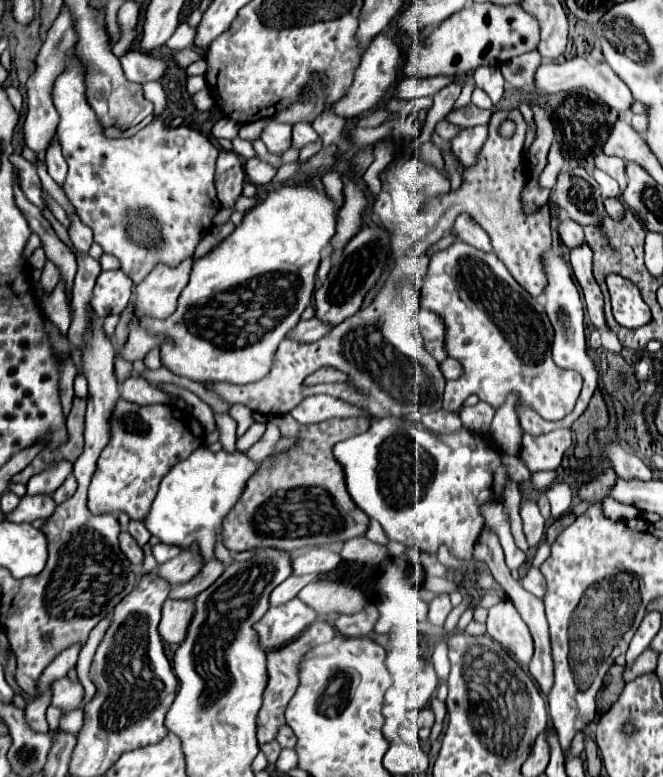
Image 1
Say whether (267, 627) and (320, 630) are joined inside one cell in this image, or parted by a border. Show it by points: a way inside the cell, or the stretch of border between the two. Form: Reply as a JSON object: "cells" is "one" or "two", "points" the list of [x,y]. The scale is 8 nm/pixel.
{"cells":"two","points":[[267,651],[281,648],[288,644],[288,642],[295,640],[318,618]]}

